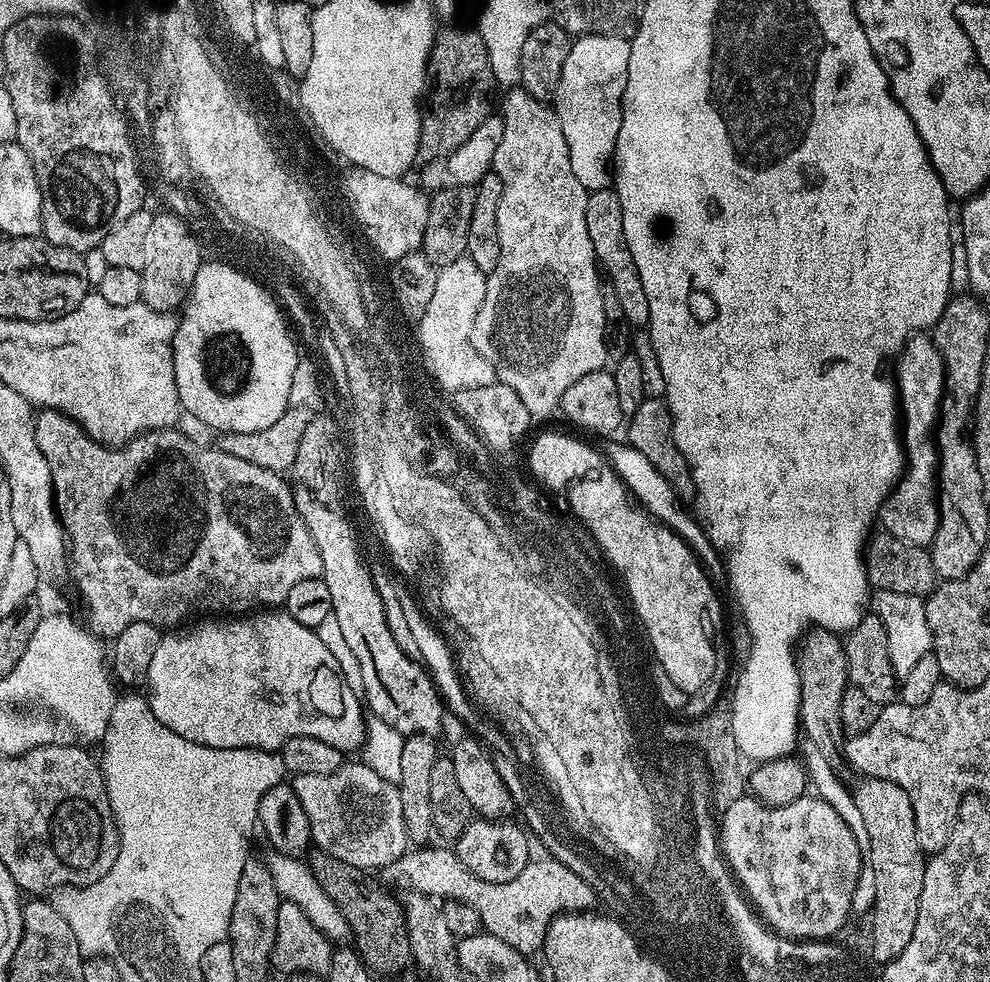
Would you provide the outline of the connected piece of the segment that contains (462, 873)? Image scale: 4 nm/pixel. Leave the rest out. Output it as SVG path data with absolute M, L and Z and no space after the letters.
M413 847L405 852L402 859L383 869L383 879L389 885L401 884L404 888L413 888L416 891L413 893L424 898L441 896L441 901L457 900L470 906L470 910L478 913L483 931L494 938L502 938L506 946L514 946L517 954L539 953L550 922L561 912L586 912L597 907L595 890L586 886L574 870L562 866L562 862L557 860L532 858L518 878L510 878L510 882L486 882L486 878L470 874L451 847L440 847L444 848Z

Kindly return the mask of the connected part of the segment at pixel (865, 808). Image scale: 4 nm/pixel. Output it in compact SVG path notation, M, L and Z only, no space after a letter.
M873 776L857 779L856 786L851 789L853 802L857 804L859 813L869 834L869 846L866 849L866 860L872 863L872 956L880 966L890 963L914 938L914 926L918 922L918 902L922 902L922 878L926 854L918 842L918 830L914 822L914 806L910 802L910 794L889 780L879 780Z

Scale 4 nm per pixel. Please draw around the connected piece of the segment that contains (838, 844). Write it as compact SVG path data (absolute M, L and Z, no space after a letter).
M744 794L736 802L731 803L723 810L718 820L719 846L724 859L727 861L737 883L743 889L744 895L754 905L760 920L768 926L772 932L789 938L811 938L813 941L827 941L835 937L835 932L840 931L848 920L848 911L852 908L852 891L856 888L856 879L860 876L860 860L862 864L862 849L850 826L843 821L833 806L822 801L815 794L805 794L794 802L786 802L786 806L774 806L763 804L751 794Z

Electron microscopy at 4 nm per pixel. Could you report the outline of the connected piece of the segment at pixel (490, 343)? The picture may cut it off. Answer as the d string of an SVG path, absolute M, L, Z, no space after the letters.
M517 86L507 93L504 100L504 112L502 119L504 129L502 130L502 142L498 142L498 150L492 159L492 171L502 178L502 202L498 202L498 242L500 243L500 257L498 266L487 273L486 298L482 298L482 306L472 323L470 330L470 343L490 366L494 366L496 378L499 383L510 386L510 390L515 390L518 398L526 405L526 410L534 418L548 416L553 411L559 409L562 394L591 372L601 371L608 360L608 351L604 345L604 306L606 297L600 293L600 280L602 284L602 272L596 262L594 246L590 242L590 234L586 230L586 202L588 201L588 191L574 178L574 170L570 170L570 150L566 146L566 134L562 134L562 122L558 122L555 107L549 106L545 101L539 100L534 95L527 92L523 86Z

